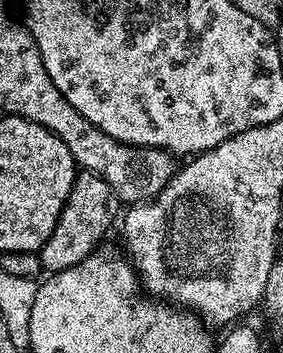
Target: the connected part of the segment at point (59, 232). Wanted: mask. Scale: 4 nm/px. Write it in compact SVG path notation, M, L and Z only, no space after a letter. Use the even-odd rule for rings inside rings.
M87 171L76 174L76 182L70 191L70 199L54 227L54 235L40 248L43 270L49 274L61 273L82 263L91 253L97 252L100 240L112 225L112 189L98 175Z

